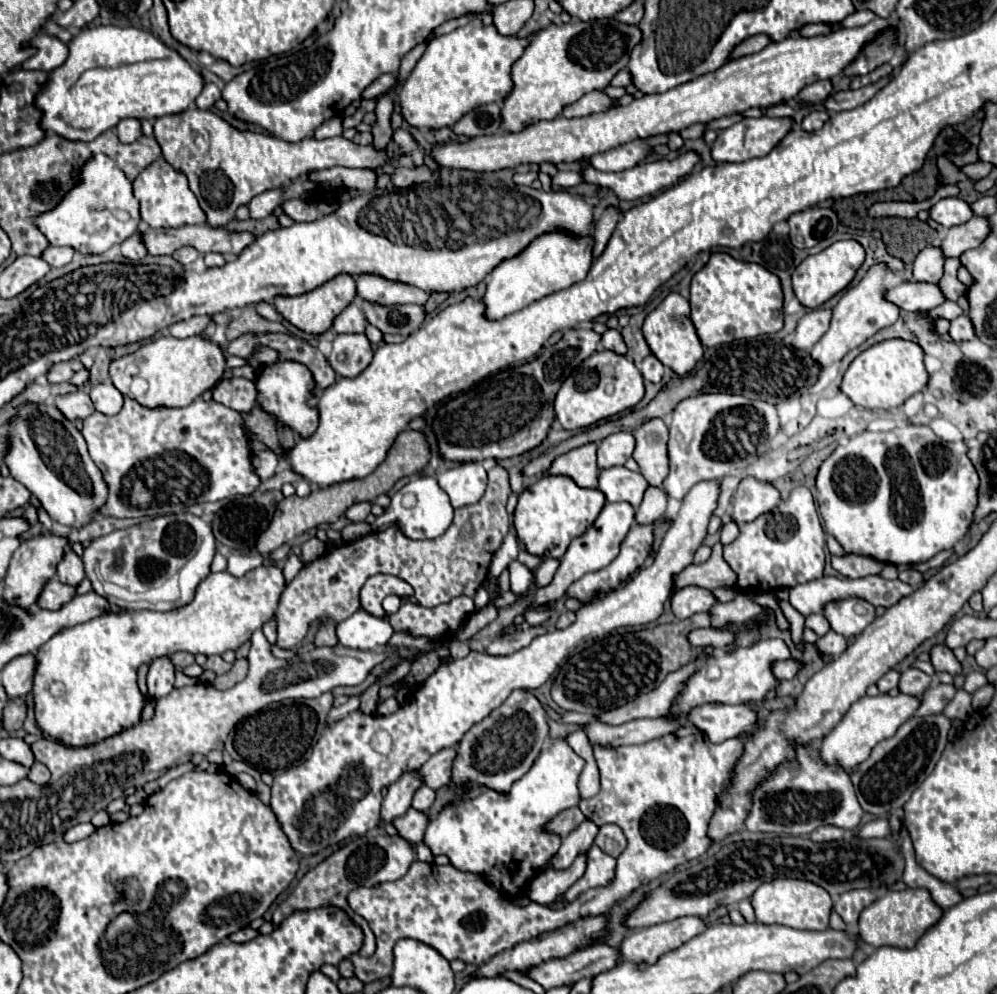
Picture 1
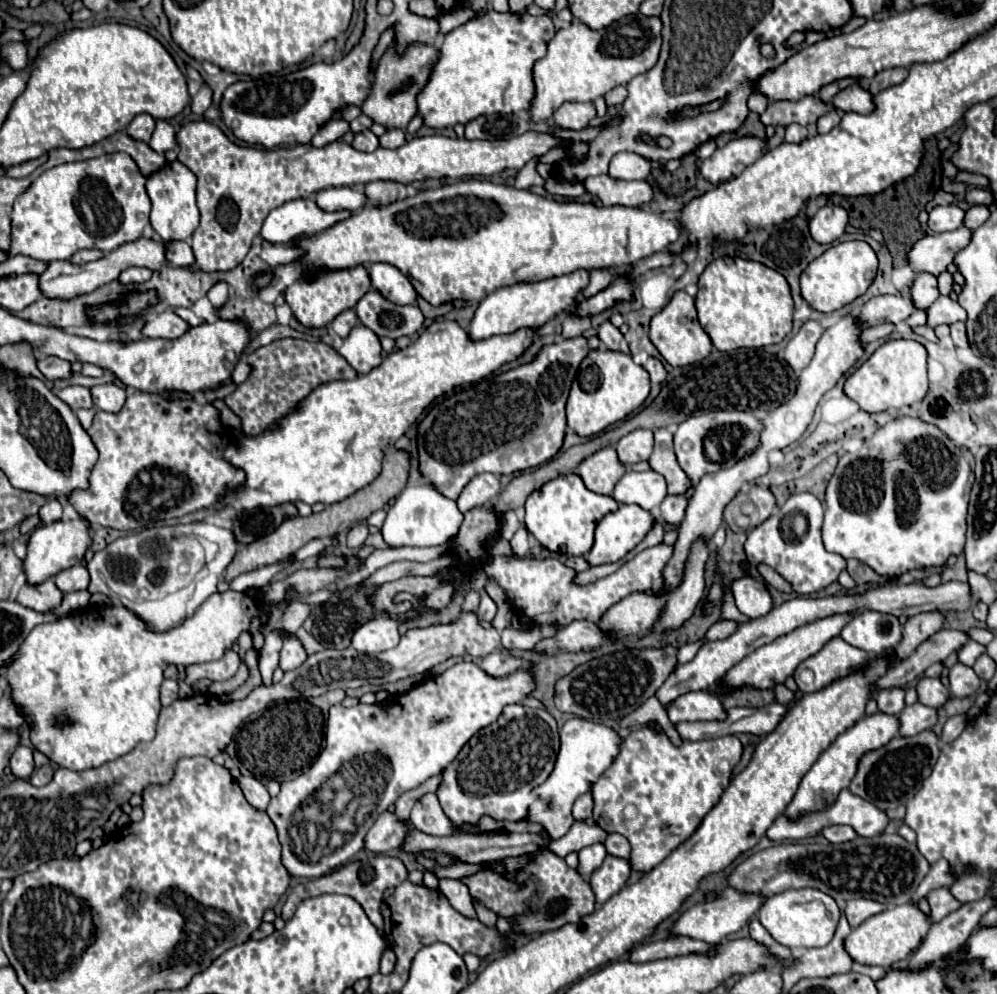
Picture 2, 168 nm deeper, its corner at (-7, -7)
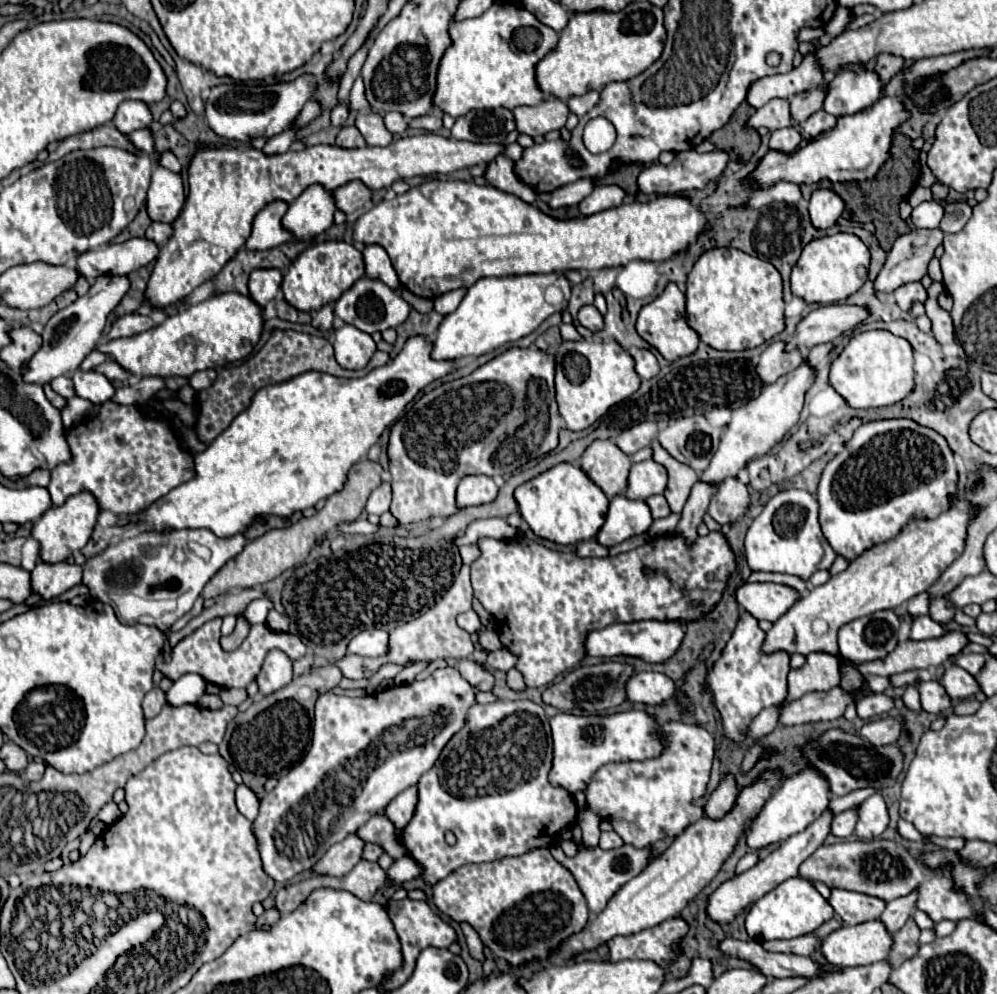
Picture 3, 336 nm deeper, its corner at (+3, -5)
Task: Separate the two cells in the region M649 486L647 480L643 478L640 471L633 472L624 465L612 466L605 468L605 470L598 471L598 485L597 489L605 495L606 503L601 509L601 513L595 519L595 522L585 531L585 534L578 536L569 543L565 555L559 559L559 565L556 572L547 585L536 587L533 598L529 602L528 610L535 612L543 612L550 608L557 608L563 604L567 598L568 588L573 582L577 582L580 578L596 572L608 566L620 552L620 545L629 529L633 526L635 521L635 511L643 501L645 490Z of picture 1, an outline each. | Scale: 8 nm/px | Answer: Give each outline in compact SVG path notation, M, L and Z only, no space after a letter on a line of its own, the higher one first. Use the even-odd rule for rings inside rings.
M624 465L598 471L597 489L605 495L606 502L625 502L636 509L641 505L648 486L640 471L633 472Z
M606 502L603 505L603 509L601 509L601 513L591 527L585 531L585 534L578 536L578 538L573 539L569 543L565 555L559 559L559 565L549 584L536 587L527 609L543 612L543 610L557 608L557 602L561 605L567 598L568 588L570 588L573 582L577 582L585 574L596 572L608 566L618 556L621 542L625 539L626 534L629 533L631 526L636 523L635 511L636 509L633 509L631 504L625 502Z

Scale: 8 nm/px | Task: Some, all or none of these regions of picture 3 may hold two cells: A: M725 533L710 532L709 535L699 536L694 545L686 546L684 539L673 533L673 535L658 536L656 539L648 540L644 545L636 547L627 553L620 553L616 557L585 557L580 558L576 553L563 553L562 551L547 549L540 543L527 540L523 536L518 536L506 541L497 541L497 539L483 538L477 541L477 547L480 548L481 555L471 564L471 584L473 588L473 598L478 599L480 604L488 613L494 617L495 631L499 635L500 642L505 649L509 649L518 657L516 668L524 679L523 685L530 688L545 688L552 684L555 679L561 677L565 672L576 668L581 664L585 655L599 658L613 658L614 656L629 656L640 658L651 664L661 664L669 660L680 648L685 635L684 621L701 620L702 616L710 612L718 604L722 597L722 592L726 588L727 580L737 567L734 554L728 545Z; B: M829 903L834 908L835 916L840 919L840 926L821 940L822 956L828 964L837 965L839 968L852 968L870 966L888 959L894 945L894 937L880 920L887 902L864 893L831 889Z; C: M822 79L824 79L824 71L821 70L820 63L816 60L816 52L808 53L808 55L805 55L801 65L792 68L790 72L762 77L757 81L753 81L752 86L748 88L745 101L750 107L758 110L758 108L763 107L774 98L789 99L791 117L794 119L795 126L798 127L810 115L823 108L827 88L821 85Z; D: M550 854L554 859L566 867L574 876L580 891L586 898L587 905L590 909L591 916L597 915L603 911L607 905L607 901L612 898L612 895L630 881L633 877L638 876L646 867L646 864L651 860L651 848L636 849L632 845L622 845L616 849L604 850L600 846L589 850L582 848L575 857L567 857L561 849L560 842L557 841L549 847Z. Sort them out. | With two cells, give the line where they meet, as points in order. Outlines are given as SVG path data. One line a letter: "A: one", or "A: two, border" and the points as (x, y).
A: two, border (683, 621), (643, 619), (613, 622), (590, 630), (584, 636), (585, 654)
B: two, border (879, 920), (871, 919), (855, 924), (840, 923)
C: two, border (821, 85), (809, 91), (796, 92), (788, 98)
D: one

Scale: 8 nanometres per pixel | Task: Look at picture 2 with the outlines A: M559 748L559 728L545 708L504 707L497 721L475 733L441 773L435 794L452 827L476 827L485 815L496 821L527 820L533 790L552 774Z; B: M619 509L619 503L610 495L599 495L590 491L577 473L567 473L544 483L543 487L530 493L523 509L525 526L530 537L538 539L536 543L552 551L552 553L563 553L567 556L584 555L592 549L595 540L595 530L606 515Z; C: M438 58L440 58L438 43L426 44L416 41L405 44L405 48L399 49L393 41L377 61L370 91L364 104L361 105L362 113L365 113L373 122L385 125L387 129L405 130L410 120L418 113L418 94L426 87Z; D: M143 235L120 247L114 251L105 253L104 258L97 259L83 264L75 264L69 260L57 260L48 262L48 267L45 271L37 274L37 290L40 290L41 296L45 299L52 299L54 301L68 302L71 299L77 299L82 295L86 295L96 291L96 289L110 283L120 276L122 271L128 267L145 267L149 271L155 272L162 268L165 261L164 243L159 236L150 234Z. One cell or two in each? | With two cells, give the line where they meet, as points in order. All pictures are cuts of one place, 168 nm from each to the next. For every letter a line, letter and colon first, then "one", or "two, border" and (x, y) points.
A: one
B: one
C: one
D: one

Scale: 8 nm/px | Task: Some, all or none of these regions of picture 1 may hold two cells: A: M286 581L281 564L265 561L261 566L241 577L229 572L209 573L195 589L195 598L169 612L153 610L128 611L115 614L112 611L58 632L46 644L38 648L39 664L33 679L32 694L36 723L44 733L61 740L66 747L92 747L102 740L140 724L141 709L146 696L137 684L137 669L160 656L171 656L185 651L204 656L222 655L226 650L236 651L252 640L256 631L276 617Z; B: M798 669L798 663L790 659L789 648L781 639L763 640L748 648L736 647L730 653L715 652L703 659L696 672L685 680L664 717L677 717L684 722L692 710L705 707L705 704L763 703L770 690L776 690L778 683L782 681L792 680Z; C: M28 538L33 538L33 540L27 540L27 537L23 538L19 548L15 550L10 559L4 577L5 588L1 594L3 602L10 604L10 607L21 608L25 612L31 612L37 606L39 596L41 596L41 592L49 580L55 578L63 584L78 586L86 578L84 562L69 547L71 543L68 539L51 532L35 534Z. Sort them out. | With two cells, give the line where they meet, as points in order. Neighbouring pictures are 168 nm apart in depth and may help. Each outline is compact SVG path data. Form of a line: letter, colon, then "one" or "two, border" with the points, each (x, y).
A: one
B: two, border (789, 659), (777, 659), (769, 665), (770, 672), (778, 682)
C: two, border (68, 545), (56, 566), (55, 577)

